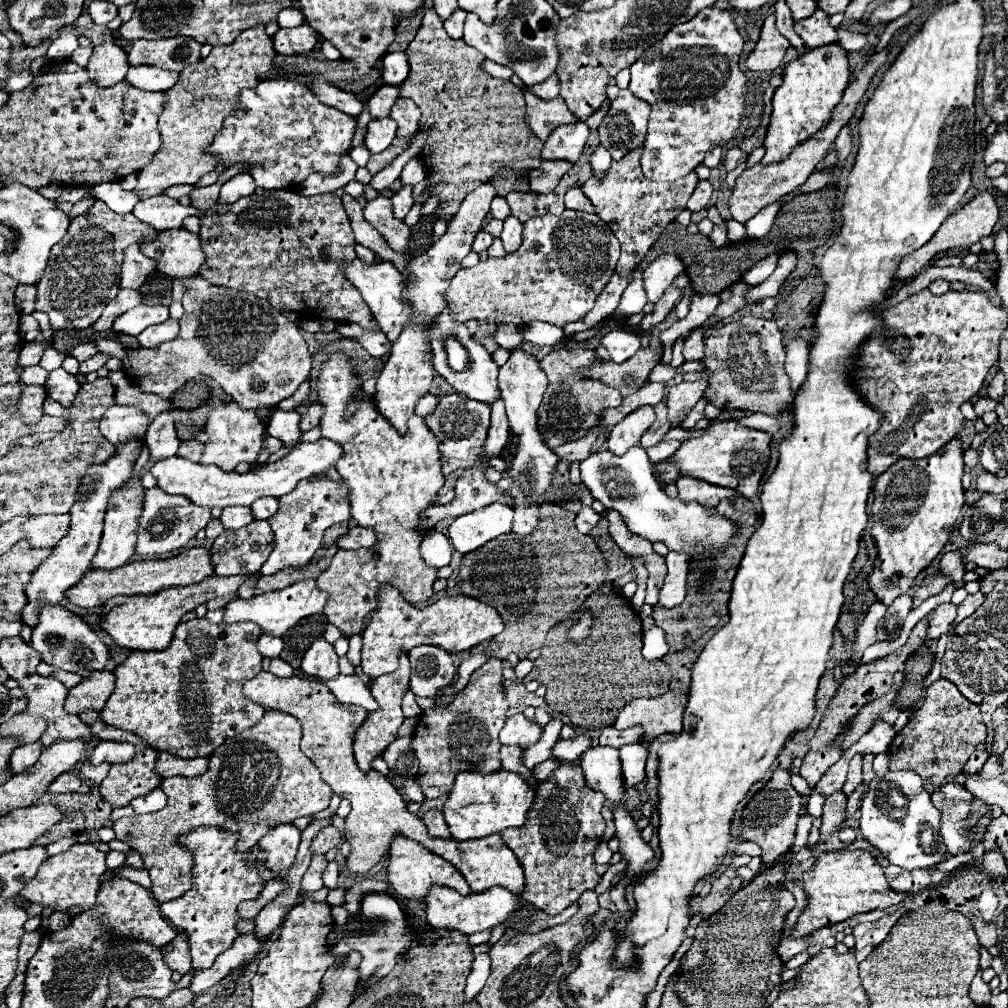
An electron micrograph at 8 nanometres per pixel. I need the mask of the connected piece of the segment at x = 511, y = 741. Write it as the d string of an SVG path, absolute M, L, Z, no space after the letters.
M515 714L511 718L507 718L499 740L505 746L519 746L519 748L529 748L531 744L539 742L539 736L543 734L543 726L539 726L535 720L523 716L523 714Z

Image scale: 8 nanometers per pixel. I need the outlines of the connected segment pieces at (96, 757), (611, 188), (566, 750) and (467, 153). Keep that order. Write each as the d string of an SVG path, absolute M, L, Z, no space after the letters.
M99 742L97 748L93 750L93 754L89 756L91 764L101 764L101 762L127 762L135 756L137 746L129 744L129 742Z
M643 148L631 150L621 160L617 162L613 160L609 172L603 178L591 176L581 186L585 196L595 204L597 216L611 226L613 234L621 242L621 256L617 262L619 274L631 272L645 258L647 250L653 246L653 242L659 238L665 226L673 222L681 210L685 210L685 204L699 182L695 172L689 172L687 176L675 182L651 182L641 172L641 166L639 166L641 154L643 154Z
M577 732L575 738L561 738L553 748L553 758L559 762L577 762L585 750L591 748L591 736L585 732Z
M433 8L425 12L421 28L405 54L411 70L401 84L401 96L411 98L421 108L421 130L431 128L421 156L431 178L427 190L441 198L435 210L437 218L451 220L461 200L479 184L491 180L501 166L539 168L543 142L525 124L523 88L483 72L481 62L485 56L465 40L449 38Z

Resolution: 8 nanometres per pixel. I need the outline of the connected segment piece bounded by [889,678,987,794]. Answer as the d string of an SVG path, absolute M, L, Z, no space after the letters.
M945 678L935 680L927 688L925 702L919 710L913 712L909 724L897 732L891 742L891 764L889 770L913 770L923 778L923 786L927 792L935 792L943 784L955 782L959 772L963 770L969 756L983 744L987 738L987 728L981 720L979 706L969 702L955 684Z

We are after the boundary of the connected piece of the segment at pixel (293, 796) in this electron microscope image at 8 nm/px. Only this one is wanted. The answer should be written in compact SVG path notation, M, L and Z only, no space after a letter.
M267 710L259 724L241 732L219 746L209 768L197 778L165 778L160 788L167 795L167 806L151 814L135 814L113 822L117 840L137 850L153 880L155 900L167 902L183 896L191 884L191 852L177 842L181 834L199 826L217 826L237 834L237 852L245 852L259 842L269 828L293 822L301 816L313 816L329 806L333 790L321 780L317 766L299 750L301 724L297 718Z

